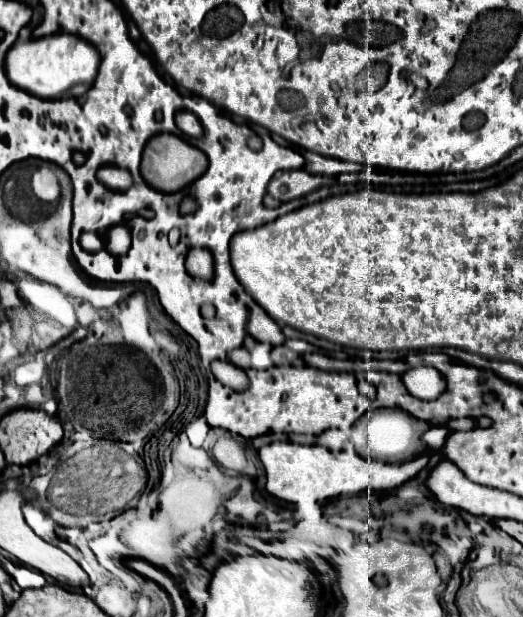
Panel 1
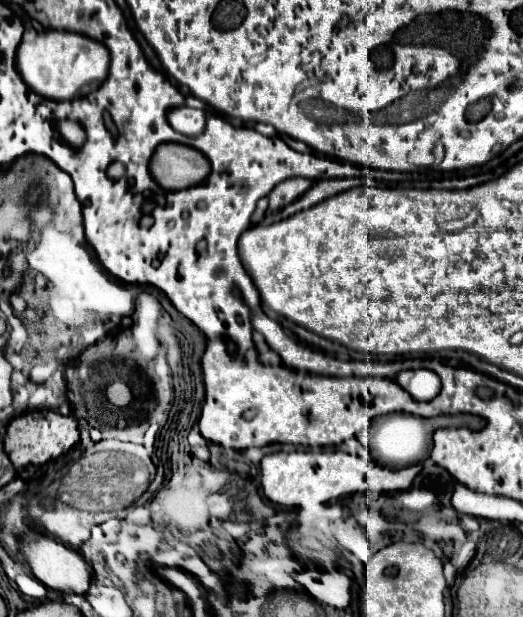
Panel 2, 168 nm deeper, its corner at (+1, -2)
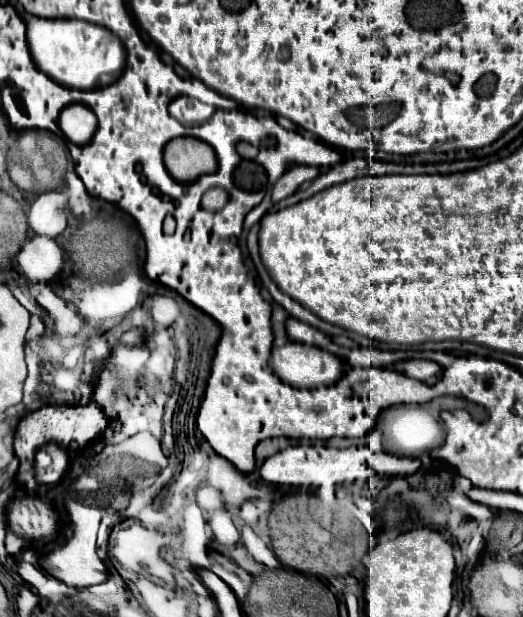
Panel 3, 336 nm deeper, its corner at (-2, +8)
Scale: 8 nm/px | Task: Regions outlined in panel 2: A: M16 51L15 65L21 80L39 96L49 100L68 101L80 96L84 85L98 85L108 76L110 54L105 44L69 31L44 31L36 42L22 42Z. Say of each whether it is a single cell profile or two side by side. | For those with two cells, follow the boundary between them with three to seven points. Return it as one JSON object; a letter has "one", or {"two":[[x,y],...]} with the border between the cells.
{"A":"one"}

